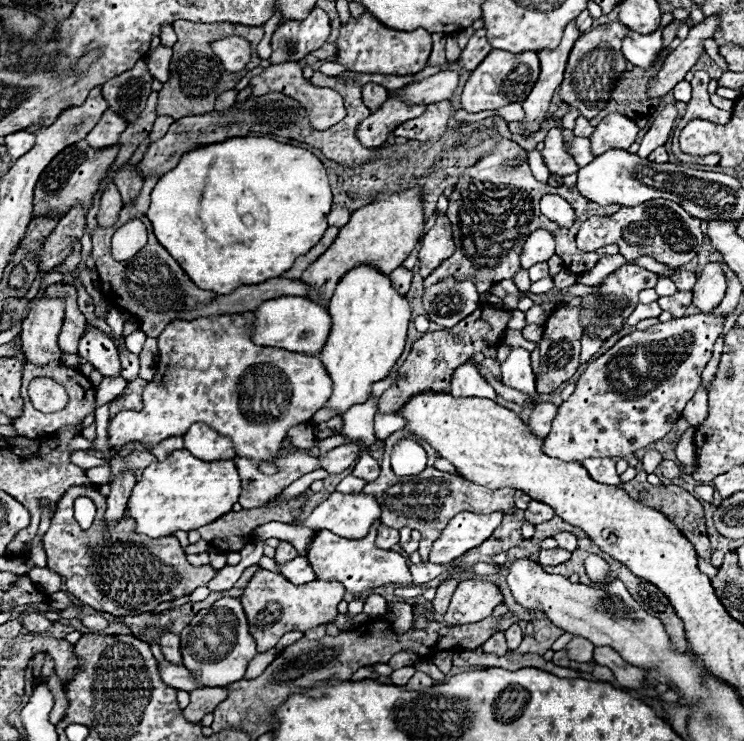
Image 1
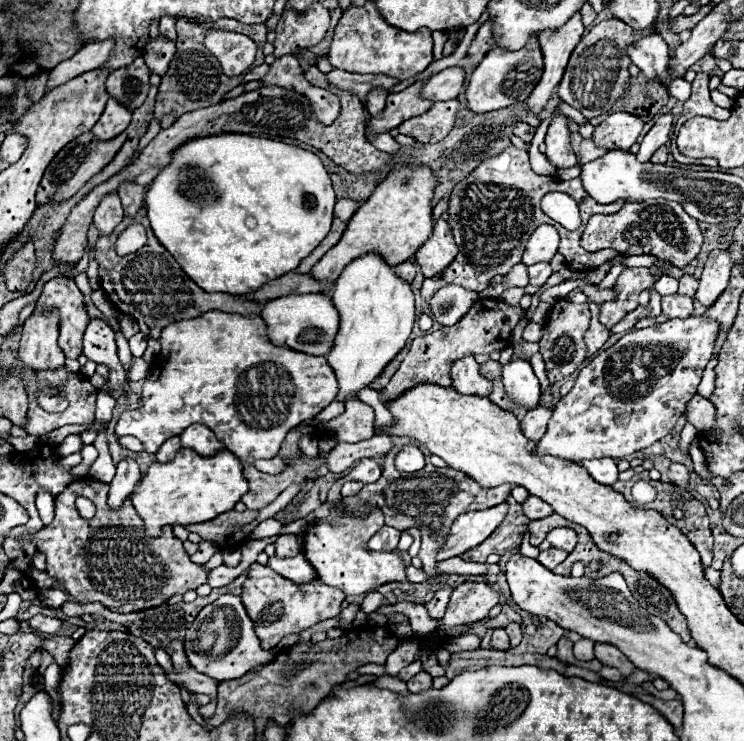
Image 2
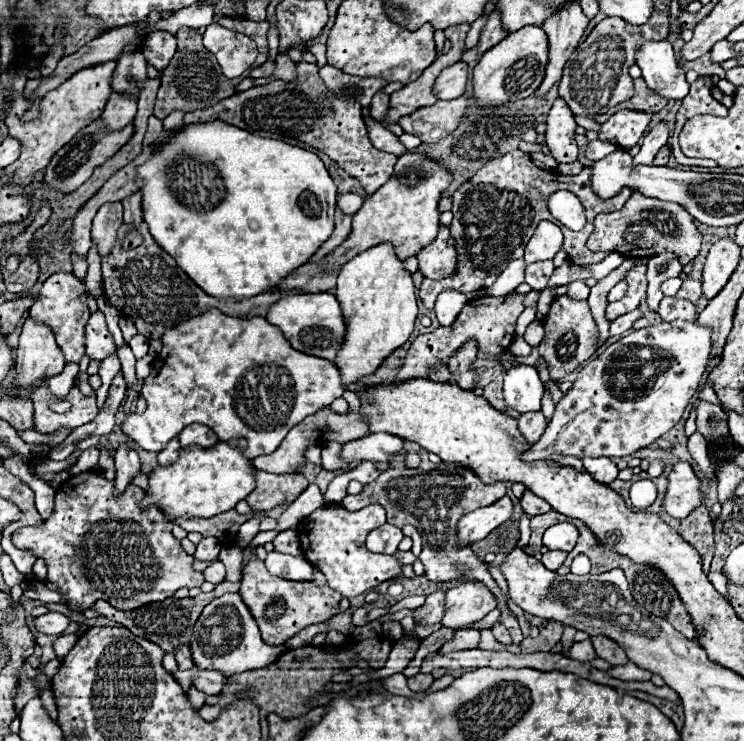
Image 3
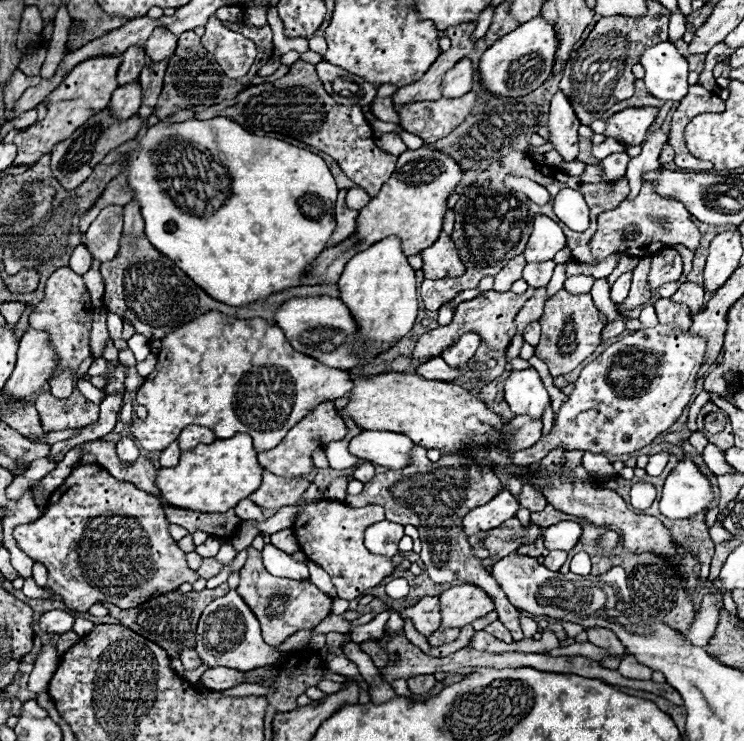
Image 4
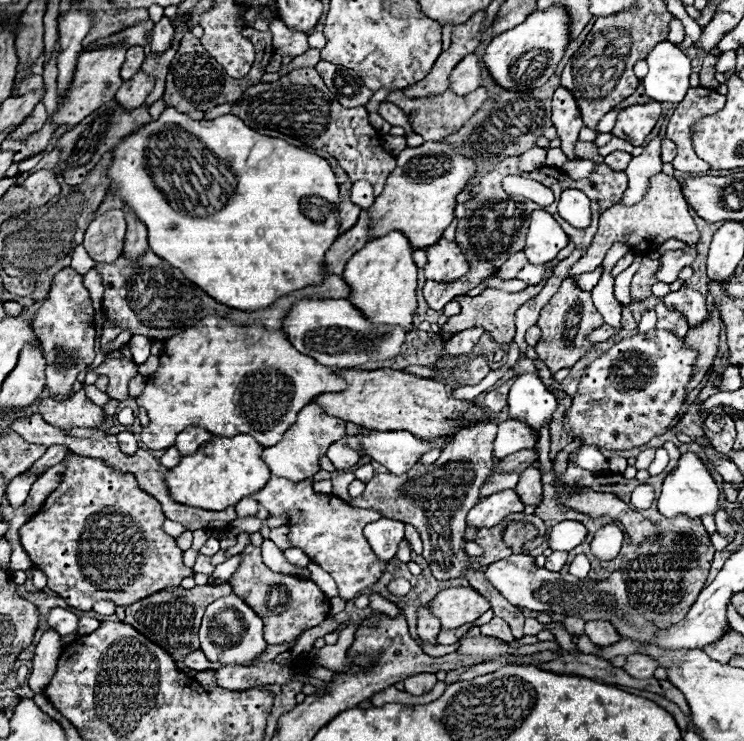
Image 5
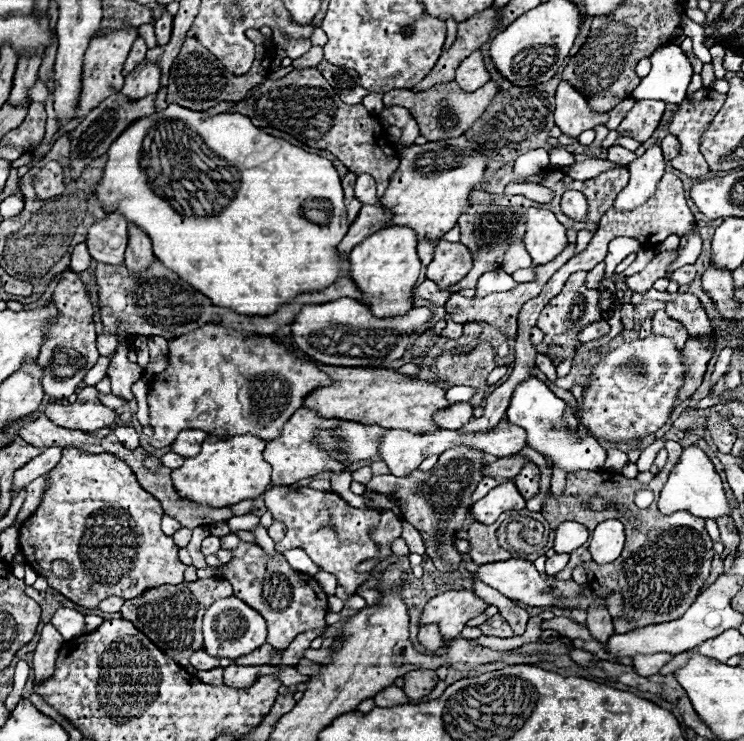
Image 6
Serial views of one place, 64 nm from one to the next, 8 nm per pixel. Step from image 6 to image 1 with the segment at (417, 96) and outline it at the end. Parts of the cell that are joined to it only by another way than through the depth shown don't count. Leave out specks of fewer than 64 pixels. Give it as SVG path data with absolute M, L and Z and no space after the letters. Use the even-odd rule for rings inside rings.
M450 100L436 102L436 104L430 104L422 116L400 124L394 130L394 134L404 136L408 140L420 140L420 142L432 140L432 142L436 142L446 132L450 116L452 116L452 102Z

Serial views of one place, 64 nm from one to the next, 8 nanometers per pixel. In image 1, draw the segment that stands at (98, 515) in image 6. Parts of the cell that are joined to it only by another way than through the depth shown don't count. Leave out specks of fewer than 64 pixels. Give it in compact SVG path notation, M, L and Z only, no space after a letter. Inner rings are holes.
M72 486L58 500L52 526L42 536L42 546L48 554L48 570L60 574L64 578L66 592L76 596L82 604L112 616L142 614L146 610L154 610L162 602L192 594L196 588L206 586L216 574L210 566L188 564L178 538L148 538L138 534L128 510L122 520L112 526L106 526L104 514L106 496L102 496L98 488ZM80 496L86 496L96 504L96 520L88 530L82 530L74 518L74 500Z

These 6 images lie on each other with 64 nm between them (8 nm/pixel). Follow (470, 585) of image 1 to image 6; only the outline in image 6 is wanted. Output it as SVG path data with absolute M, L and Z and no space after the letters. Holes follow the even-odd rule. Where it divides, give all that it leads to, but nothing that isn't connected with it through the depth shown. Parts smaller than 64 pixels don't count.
M448 590L426 602L418 626L438 624L444 638L458 638L468 620L488 608L472 590Z

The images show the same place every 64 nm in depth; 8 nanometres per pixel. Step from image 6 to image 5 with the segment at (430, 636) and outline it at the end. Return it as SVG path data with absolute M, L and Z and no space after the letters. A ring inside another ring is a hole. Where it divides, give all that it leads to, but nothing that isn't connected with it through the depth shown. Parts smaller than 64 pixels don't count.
M424 606L420 612L418 612L418 636L422 638L422 642L428 642L428 644L438 644L436 642L436 636L440 634L440 622L438 618L434 618L430 612L428 612L428 606Z

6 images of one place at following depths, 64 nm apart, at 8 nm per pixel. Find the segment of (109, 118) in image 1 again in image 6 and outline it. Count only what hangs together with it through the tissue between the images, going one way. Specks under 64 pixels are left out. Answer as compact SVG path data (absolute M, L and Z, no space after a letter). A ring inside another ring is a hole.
M144 60L142 64L138 64L126 76L126 84L124 84L122 92L128 98L144 98L146 94L158 92L158 88L160 88L160 76L162 76L162 70L158 68L158 64L152 64L148 60Z

